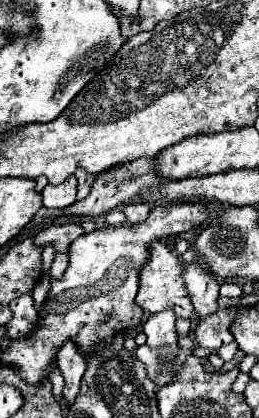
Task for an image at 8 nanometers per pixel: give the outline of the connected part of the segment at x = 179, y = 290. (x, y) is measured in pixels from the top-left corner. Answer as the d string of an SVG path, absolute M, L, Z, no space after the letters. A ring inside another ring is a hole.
M154 241L150 245L150 257L144 263L144 269L140 269L140 289L136 295L136 305L140 305L144 309L146 315L154 315L164 311L168 305L172 307L172 311L176 313L176 317L188 317L188 319L196 319L196 311L192 309L190 303L190 295L188 289L184 285L182 273L184 273L184 261L162 241Z

